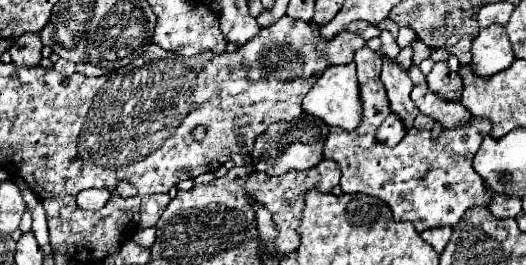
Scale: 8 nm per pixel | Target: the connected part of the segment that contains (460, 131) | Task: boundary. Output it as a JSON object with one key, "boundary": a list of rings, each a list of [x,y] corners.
{"boundary":[[[363,47],[355,53],[359,95],[361,95],[361,105],[363,105],[361,125],[355,127],[353,131],[345,131],[341,127],[331,127],[327,141],[325,141],[325,147],[323,147],[323,157],[335,161],[341,169],[341,183],[339,185],[341,185],[343,193],[367,193],[367,195],[379,197],[381,201],[385,201],[391,207],[395,221],[409,221],[409,223],[413,223],[413,227],[419,233],[425,231],[425,229],[435,229],[435,227],[455,227],[459,223],[459,219],[465,215],[467,209],[489,207],[491,195],[489,195],[483,179],[479,175],[475,175],[475,171],[471,167],[471,159],[473,159],[475,151],[479,149],[479,143],[483,141],[483,137],[489,135],[491,121],[471,115],[471,119],[467,123],[443,129],[437,139],[433,139],[431,131],[427,131],[427,129],[417,131],[417,129],[411,127],[407,131],[407,135],[395,147],[387,147],[387,145],[379,143],[377,135],[375,135],[377,127],[389,115],[387,93],[385,93],[385,87],[379,79],[381,63],[383,63],[381,55],[371,51],[369,47]]]}

